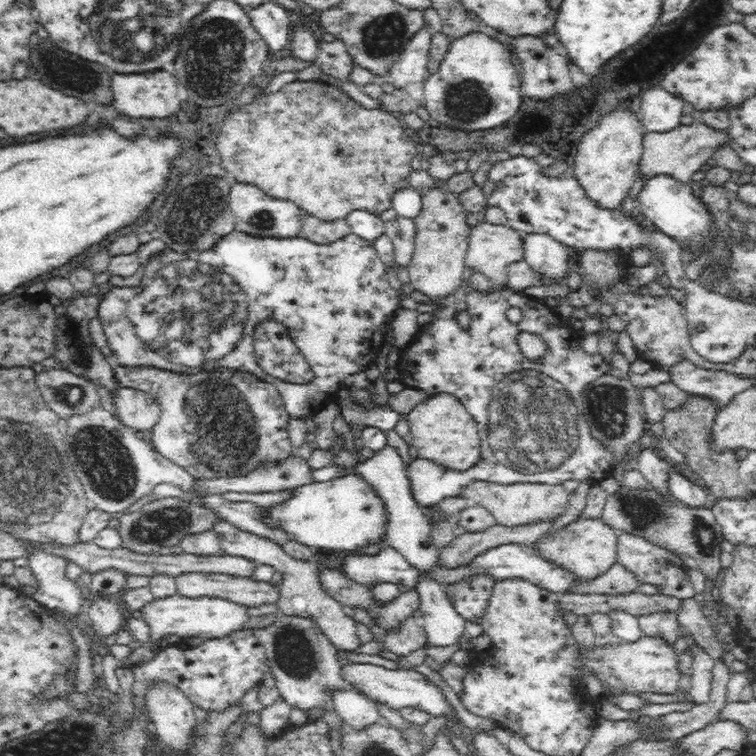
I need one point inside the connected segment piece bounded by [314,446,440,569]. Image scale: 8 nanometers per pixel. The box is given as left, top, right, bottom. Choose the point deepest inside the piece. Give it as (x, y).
(406, 526)

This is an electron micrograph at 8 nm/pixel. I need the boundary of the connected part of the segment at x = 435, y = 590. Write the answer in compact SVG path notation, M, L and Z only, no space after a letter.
M422 580L419 590L423 596L423 628L427 633L427 642L436 648L454 648L460 644L460 638L466 635L465 619L457 612L452 602L448 602L443 586L431 580Z

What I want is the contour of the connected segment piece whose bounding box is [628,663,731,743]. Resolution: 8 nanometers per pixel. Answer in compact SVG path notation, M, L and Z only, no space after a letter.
M717 663L715 672L713 687L709 696L709 699L702 704L694 704L691 709L685 712L670 712L668 714L660 714L660 716L636 716L632 717L629 722L636 727L638 731L639 740L645 742L672 742L678 741L680 738L700 730L713 722L713 716L726 704L725 702L725 692L727 689L727 684L730 678L729 670L722 663Z

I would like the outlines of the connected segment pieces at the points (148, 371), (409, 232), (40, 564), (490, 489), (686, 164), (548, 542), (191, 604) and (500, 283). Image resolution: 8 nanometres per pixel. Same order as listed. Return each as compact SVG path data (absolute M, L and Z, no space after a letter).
M115 364L118 381L124 387L143 390L155 398L161 409L156 426L152 428L152 447L162 456L182 465L201 479L242 475L252 466L268 458L278 461L291 455L287 428L290 418L284 411L282 398L273 384L246 372L220 370L201 372L196 376L164 372L155 368L128 368Z
M397 215L396 218L385 222L385 233L395 245L394 265L407 267L416 255L416 219Z
M47 552L28 556L27 567L39 584L37 592L30 597L44 609L61 609L83 617L86 605L81 600L80 589L66 577L68 561Z
M472 479L458 489L458 495L469 504L478 505L490 511L500 525L523 525L528 521L550 519L565 509L568 490L562 484L544 482L500 483L484 479Z
M700 121L689 126L679 125L669 132L644 133L641 173L649 181L658 174L668 174L675 180L690 184L693 174L700 171L718 150L730 146L731 136L728 130L718 130Z
M576 518L562 528L541 534L534 541L520 545L526 545L539 560L549 564L550 567L564 571L574 579L587 581L604 574L615 563L615 538L616 532L605 525L604 519L582 520Z
M182 596L158 601L142 611L141 620L150 626L149 643L160 641L165 635L178 635L182 638L194 637L214 640L232 635L246 628L250 617L250 606L224 597L202 596L188 599Z
M478 221L478 224L467 226L467 252L464 266L474 273L488 278L493 284L492 290L500 290L507 285L504 269L507 264L522 261L522 249L520 249L520 233L506 225L490 224L486 221Z

